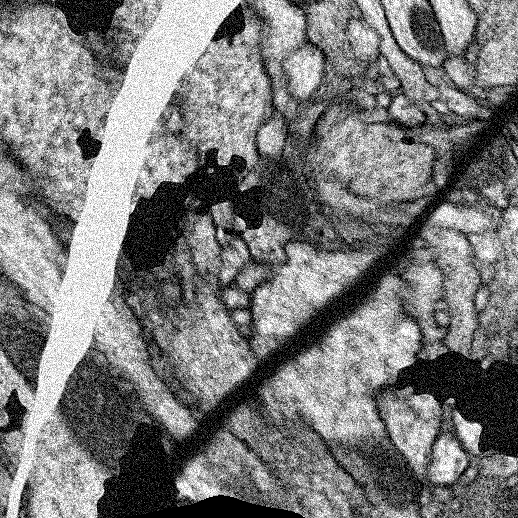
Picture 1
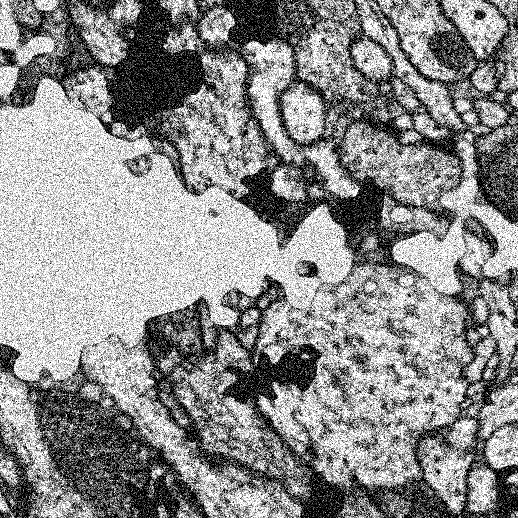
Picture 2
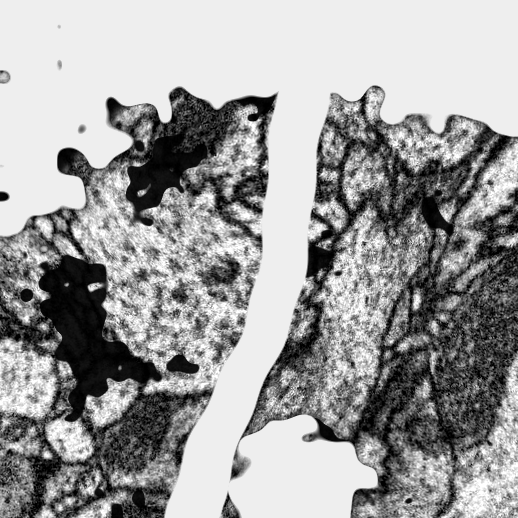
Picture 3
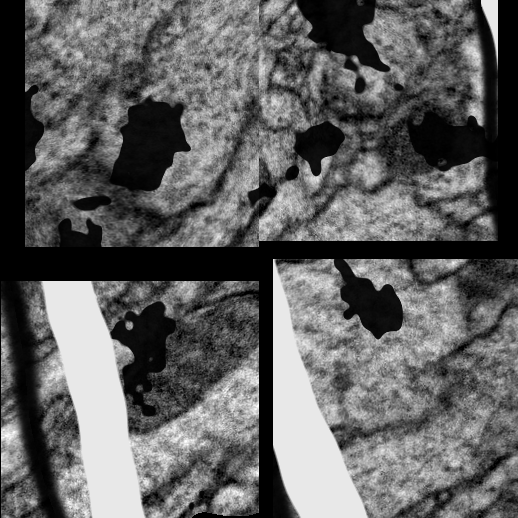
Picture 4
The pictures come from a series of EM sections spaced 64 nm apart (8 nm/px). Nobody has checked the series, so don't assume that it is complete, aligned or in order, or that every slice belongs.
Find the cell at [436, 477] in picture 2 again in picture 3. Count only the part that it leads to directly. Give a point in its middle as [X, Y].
[112, 387]

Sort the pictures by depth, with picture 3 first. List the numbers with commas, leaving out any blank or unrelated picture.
3, 4, 1, 2

